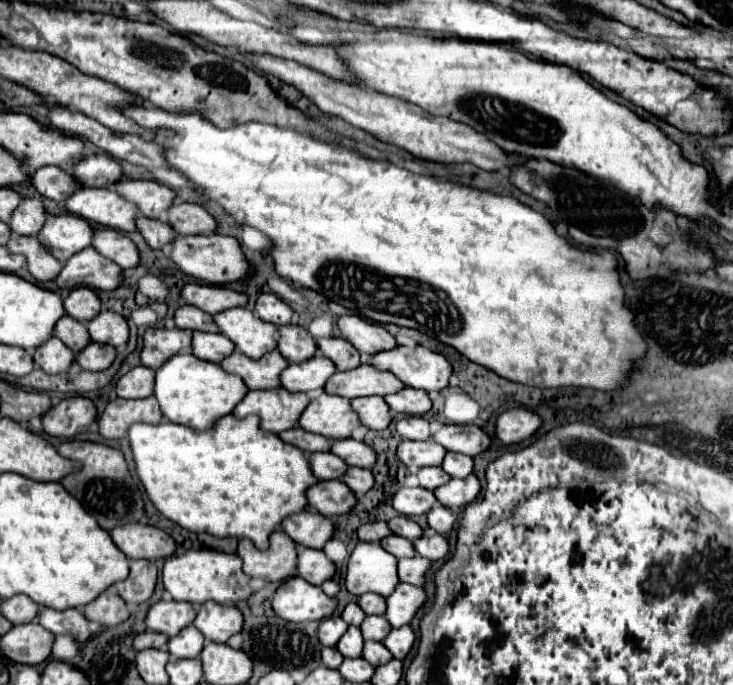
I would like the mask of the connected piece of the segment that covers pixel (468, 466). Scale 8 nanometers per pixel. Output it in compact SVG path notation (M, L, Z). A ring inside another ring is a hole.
M447 453L445 455L445 461L441 465L451 477L457 477L457 479L465 479L473 473L473 459L463 455L463 453Z

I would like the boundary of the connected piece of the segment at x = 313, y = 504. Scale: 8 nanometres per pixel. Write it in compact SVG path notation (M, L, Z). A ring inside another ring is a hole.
M319 481L307 491L309 507L325 517L345 515L357 505L355 493L343 481Z

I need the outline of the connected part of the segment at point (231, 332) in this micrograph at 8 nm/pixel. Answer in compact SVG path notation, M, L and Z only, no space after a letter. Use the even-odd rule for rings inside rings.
M247 307L227 309L215 315L221 333L227 335L241 353L259 359L277 347L277 327L255 317Z

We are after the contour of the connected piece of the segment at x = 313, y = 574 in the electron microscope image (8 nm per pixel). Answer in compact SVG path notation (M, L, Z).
M299 545L297 553L299 553L297 573L305 581L309 581L313 585L321 585L323 581L327 581L327 579L331 579L335 575L335 563L329 561L323 551Z

